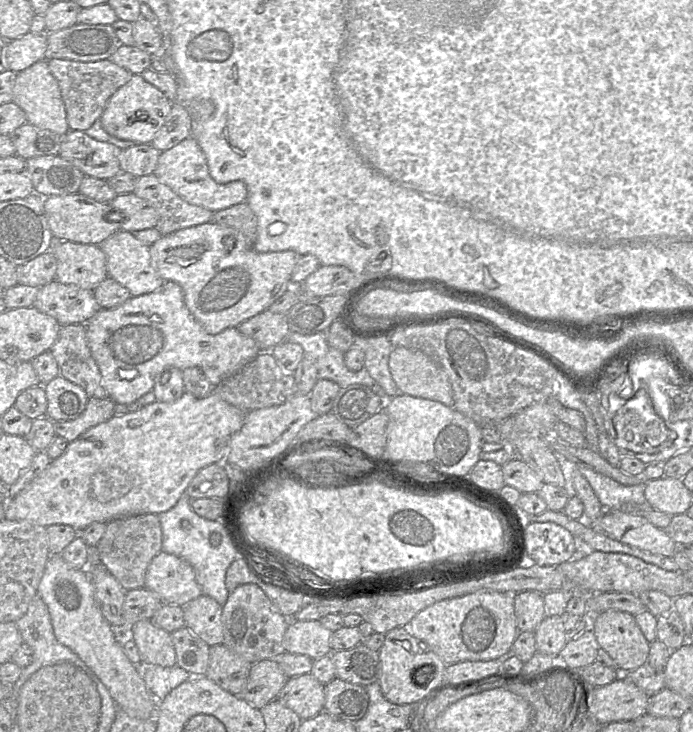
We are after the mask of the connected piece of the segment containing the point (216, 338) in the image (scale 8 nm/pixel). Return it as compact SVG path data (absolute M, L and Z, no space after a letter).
M166 281L157 291L132 296L118 307L100 308L86 322L86 330L91 355L101 374L101 384L107 391L108 398L118 404L130 404L153 390L155 378L165 368L176 367L183 371L186 368L199 367L208 381L217 386L261 352L258 344L240 333L237 327L228 328L215 335L207 333L188 310L182 288L172 281Z

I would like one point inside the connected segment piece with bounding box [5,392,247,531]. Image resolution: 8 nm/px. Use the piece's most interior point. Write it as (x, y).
(139, 463)

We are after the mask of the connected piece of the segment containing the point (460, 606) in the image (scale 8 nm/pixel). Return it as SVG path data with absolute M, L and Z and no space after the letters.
M487 590L443 599L419 611L403 627L415 638L425 641L446 665L504 659L511 653L519 633L514 613L515 594Z

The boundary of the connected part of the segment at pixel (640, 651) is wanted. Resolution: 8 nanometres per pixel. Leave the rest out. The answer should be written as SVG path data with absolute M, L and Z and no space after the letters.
M610 609L591 616L591 629L599 646L611 656L621 674L647 663L650 643L634 615Z

